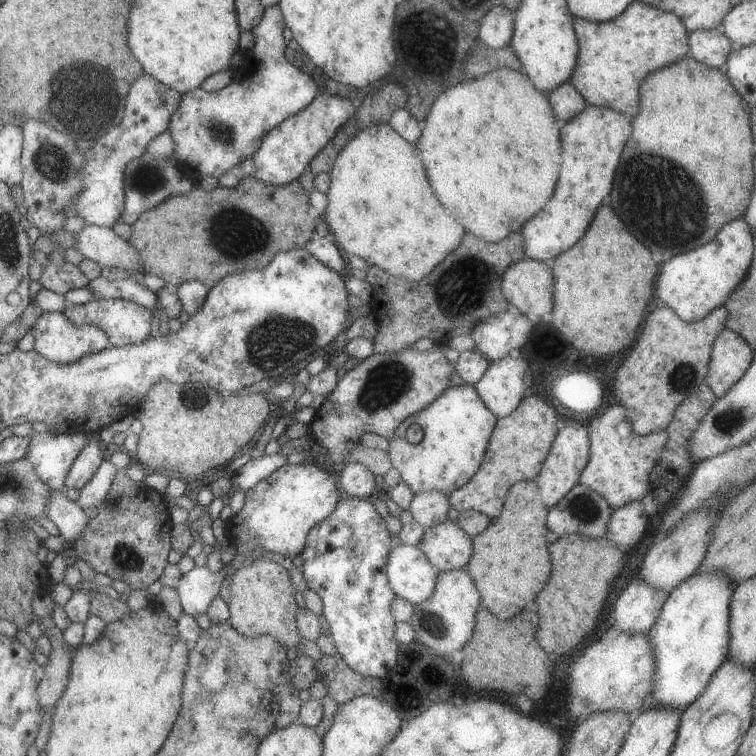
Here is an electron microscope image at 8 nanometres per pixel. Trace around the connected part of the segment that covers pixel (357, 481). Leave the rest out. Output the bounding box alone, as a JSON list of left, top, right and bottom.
[340,463,378,499]

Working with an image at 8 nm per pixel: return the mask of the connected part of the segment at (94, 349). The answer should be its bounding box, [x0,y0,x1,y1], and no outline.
[30,311,110,364]

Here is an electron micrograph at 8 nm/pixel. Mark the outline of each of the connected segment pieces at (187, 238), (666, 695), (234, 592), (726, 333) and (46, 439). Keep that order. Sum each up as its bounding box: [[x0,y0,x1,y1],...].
[[128,177,316,290],[649,569,736,709],[219,555,301,649],[706,328,755,398],[23,432,88,492]]

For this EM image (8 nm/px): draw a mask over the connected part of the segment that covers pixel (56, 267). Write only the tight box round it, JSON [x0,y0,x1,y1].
[40,261,89,296]

